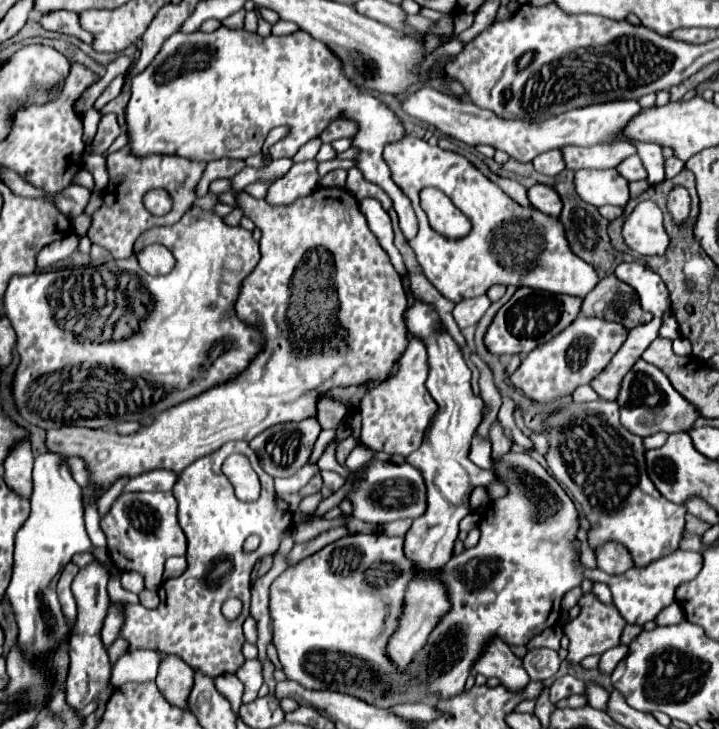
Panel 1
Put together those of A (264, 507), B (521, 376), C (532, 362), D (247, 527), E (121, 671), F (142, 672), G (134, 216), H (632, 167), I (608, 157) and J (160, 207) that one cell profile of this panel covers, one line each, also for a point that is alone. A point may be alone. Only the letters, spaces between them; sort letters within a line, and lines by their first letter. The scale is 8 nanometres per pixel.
A D
B C
E F
G
H
I
J

